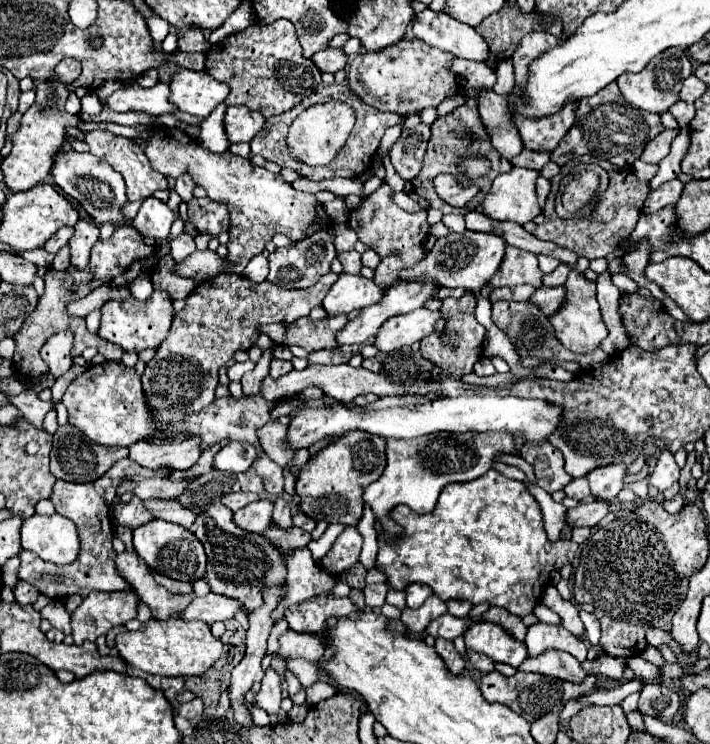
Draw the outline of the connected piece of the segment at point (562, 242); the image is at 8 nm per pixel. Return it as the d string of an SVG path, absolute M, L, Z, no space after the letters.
M610 164L606 170L610 176L610 184L602 192L598 202L594 204L594 212L590 218L578 218L578 216L568 218L568 220L558 218L558 214L554 212L554 192L550 192L546 206L544 206L546 220L532 232L532 236L540 238L540 240L550 240L562 248L570 248L578 256L586 256L590 260L612 254L612 250L616 250L620 240L626 238L634 230L634 226L642 214L642 204L650 192L650 184L638 180L630 168L616 168Z

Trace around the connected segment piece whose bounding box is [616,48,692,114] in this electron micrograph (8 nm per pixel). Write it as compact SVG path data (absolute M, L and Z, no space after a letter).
M670 48L670 50L662 52L662 72L656 72L656 62L650 62L650 66L646 66L638 74L622 74L616 80L616 84L622 92L622 96L626 98L626 102L630 102L632 106L646 110L646 112L662 114L662 112L670 110L670 106L680 100L678 94L680 94L682 82L690 74L692 74L692 64L690 64L690 58L686 56L686 52L682 48Z

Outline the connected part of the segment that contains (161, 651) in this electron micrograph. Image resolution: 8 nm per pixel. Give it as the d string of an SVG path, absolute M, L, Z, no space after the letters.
M180 618L148 620L136 632L116 636L116 650L128 664L158 676L198 676L206 672L222 654L222 642L212 636L210 626L198 620L182 622Z

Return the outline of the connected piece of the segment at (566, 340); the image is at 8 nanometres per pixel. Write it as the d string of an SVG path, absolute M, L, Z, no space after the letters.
M570 270L568 280L564 282L564 288L566 288L564 304L560 306L558 312L554 312L550 316L550 322L554 326L554 336L558 338L558 342L562 342L564 348L568 348L572 352L580 352L580 354L592 352L608 336L608 330L602 322L600 306L596 302L596 284L586 280L586 276L582 272Z

